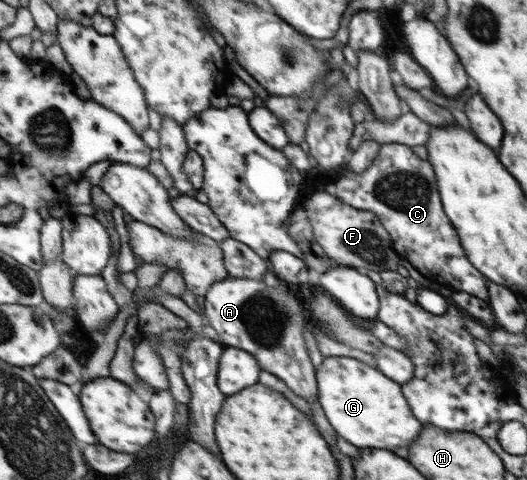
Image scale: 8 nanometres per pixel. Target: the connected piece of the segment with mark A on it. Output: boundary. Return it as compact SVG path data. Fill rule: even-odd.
M230 277L215 282L207 291L203 300L204 312L213 330L219 334L224 347L239 348L257 359L261 369L271 372L301 398L311 402L317 396L316 371L313 368L308 351L301 336L301 328L307 325L303 316L303 306L289 292L283 294L281 288L270 288L264 280Z

